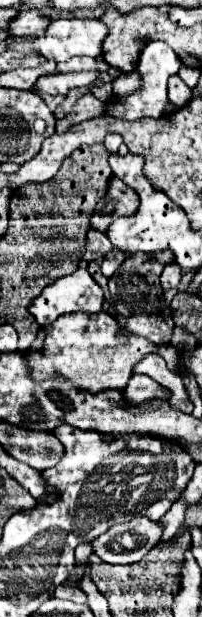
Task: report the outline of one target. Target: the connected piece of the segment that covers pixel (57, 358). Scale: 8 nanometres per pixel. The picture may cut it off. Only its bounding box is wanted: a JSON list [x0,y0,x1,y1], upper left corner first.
[21,310,185,394]

